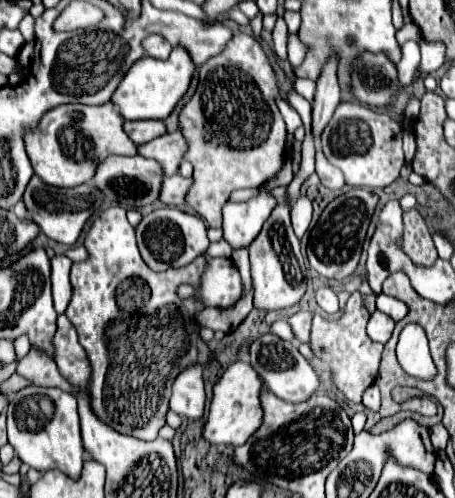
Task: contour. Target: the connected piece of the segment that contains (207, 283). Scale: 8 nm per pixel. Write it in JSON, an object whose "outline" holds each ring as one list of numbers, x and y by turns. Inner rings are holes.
{"outline":[[206,258,206,260,208,260,208,270,202,276,200,288,196,290,190,286,188,294,182,298,198,296,206,306,220,306,220,308,228,308,228,306,236,304,242,294,242,284,240,284,240,274,238,274,238,268,234,266,234,262,228,258]]}

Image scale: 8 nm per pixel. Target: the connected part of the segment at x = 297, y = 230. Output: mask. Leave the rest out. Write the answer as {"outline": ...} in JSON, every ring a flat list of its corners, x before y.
{"outline":[[300,196,296,200,296,204,292,206,292,228,294,228,294,234,298,238,304,236,304,232,308,230,308,224,310,224,310,218,312,218,312,202,306,198,306,196]]}

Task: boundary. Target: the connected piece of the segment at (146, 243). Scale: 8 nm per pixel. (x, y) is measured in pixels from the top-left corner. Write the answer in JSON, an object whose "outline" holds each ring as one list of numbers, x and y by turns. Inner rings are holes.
{"outline":[[168,206,156,208,148,216,144,216,142,222,136,226,136,238,144,262,156,272,190,264,196,256,204,254,210,244,206,236,206,224,198,216]]}

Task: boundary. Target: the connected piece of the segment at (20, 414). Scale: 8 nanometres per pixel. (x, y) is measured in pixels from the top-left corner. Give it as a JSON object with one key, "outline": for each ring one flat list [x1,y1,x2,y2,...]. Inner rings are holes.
{"outline":[[26,386,12,396,6,412,8,442,26,466,40,472,60,470,72,480,80,478,84,466,84,446,80,436,78,404,72,394,62,392,58,388]]}

